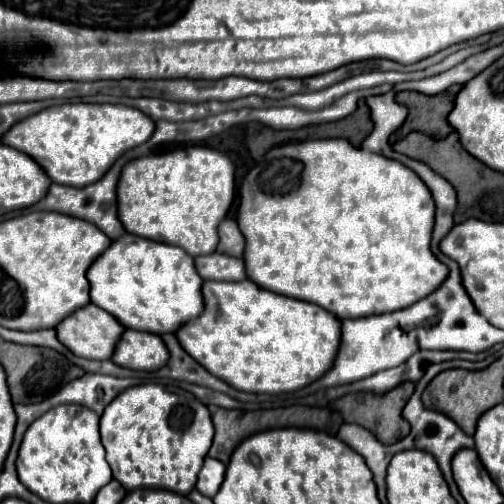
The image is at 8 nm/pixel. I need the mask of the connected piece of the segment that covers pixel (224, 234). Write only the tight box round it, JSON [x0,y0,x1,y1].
[217,219,245,257]

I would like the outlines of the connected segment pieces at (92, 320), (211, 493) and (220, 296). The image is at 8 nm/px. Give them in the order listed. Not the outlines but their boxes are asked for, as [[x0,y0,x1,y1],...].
[[57,303,125,361],[195,457,225,497],[177,281,341,393]]

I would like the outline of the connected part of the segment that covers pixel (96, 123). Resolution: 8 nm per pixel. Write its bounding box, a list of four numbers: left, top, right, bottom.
[3,103,155,185]

